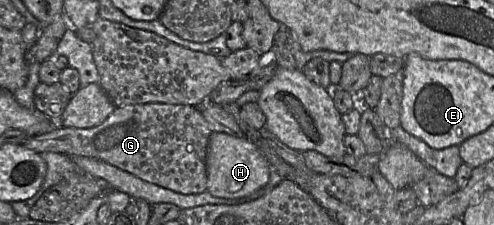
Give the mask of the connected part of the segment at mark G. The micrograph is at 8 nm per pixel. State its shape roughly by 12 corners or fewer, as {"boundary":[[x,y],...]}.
{"boundary":[[116,107],[26,140],[177,193],[207,190],[199,107]]}

